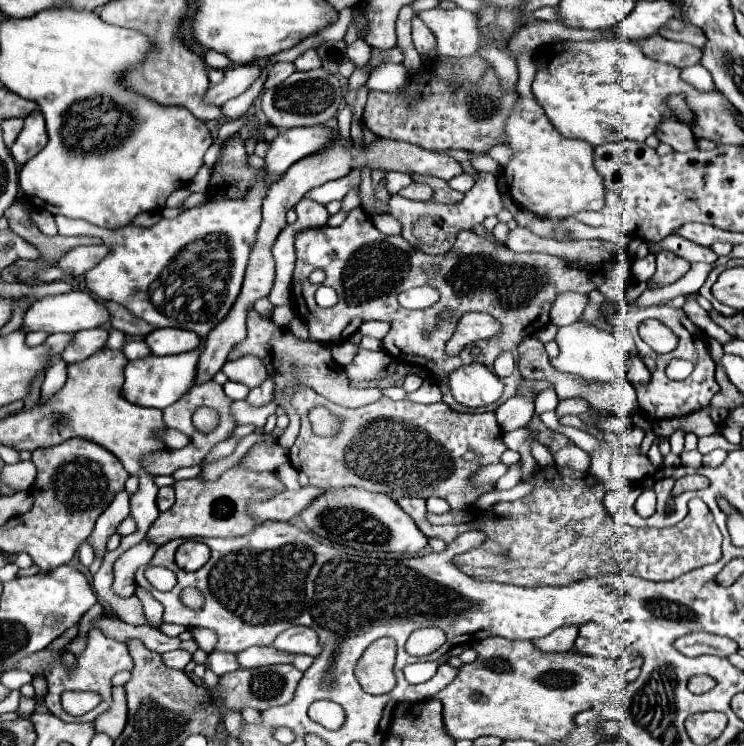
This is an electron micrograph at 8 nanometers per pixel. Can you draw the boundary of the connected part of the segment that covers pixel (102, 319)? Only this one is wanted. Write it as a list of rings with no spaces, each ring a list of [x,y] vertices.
[[[73,290],[67,294],[57,294],[57,296],[47,296],[41,300],[35,300],[29,310],[23,316],[23,326],[27,332],[43,330],[47,334],[55,332],[79,332],[87,328],[97,328],[109,322],[109,312],[101,300],[95,300],[87,290]]]

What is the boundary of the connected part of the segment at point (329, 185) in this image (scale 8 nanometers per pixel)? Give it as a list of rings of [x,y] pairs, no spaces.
[[[353,170],[351,174],[343,176],[339,180],[327,182],[323,186],[314,188],[306,193],[305,197],[312,199],[323,205],[335,200],[342,200],[343,196],[351,190],[357,188],[361,184],[361,172]]]

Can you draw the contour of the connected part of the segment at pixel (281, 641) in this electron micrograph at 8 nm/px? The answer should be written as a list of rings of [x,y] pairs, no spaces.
[[[293,626],[285,632],[281,632],[273,646],[277,650],[289,652],[289,654],[309,654],[309,656],[317,656],[321,652],[319,644],[317,644],[317,634],[311,628],[305,626]]]

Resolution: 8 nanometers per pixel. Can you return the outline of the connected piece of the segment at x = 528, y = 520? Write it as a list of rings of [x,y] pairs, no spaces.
[[[547,466],[539,468],[529,480],[533,492],[513,502],[497,502],[475,520],[487,540],[453,558],[453,564],[471,578],[493,580],[517,586],[565,586],[595,574],[627,572],[649,580],[673,580],[693,568],[717,562],[721,558],[721,532],[713,520],[711,510],[699,498],[689,502],[689,514],[675,526],[669,528],[641,528],[641,532],[627,536],[627,542],[615,540],[613,518],[603,510],[605,486],[595,480],[589,472],[581,472],[569,466]]]

